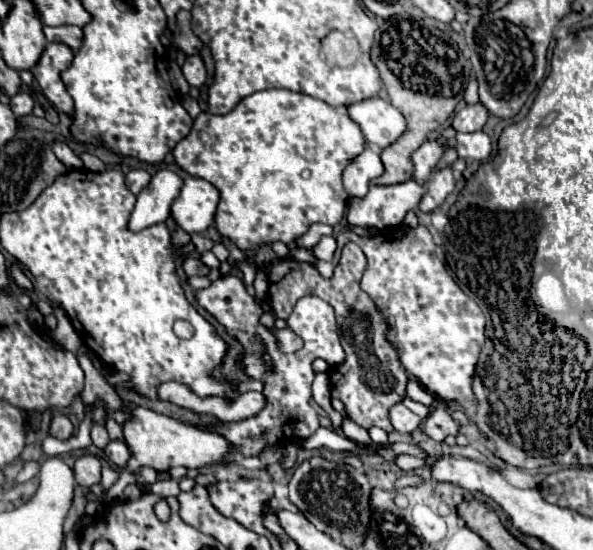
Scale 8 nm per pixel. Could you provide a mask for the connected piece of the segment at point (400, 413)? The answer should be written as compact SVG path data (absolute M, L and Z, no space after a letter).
M400 402L390 408L388 418L390 418L394 430L398 430L402 434L410 434L412 430L416 430L420 426L420 418Z

